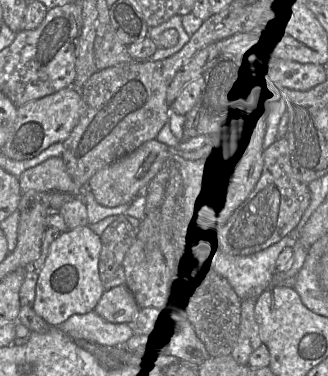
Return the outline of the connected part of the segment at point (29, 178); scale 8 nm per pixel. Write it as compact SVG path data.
M51 157L26 169L18 179L22 194L30 191L63 192L82 197L82 187L69 175L61 157Z

